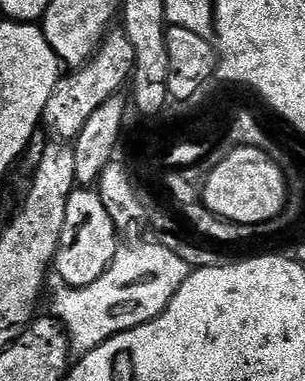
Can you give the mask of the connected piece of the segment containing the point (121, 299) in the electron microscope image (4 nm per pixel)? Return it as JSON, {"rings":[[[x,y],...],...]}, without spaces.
{"rings":[[[159,241],[144,242],[141,246],[121,245],[106,272],[102,272],[94,284],[61,285],[52,298],[50,314],[64,326],[71,353],[83,356],[115,334],[138,328],[158,317],[178,288],[182,288],[189,273],[190,263],[174,256],[174,252],[160,245]]]}

